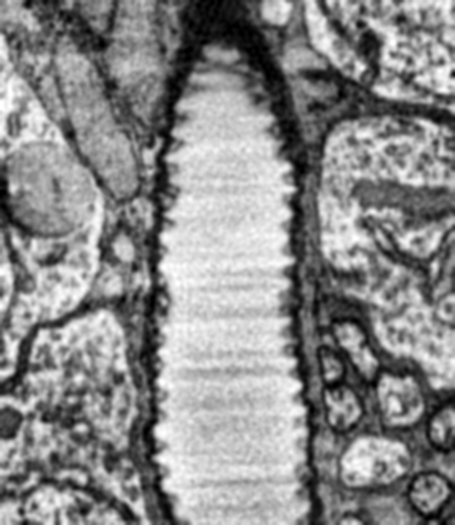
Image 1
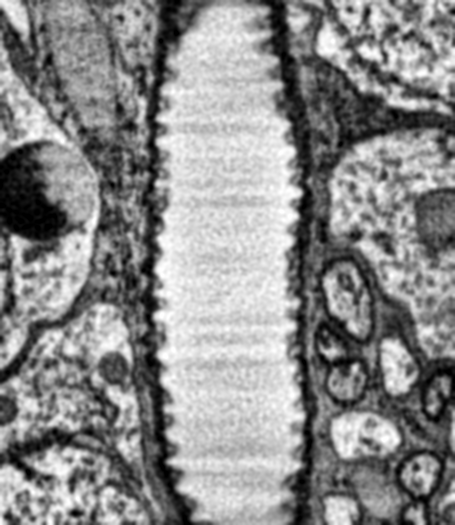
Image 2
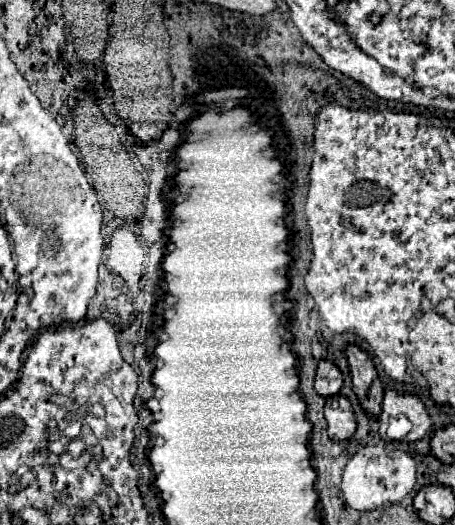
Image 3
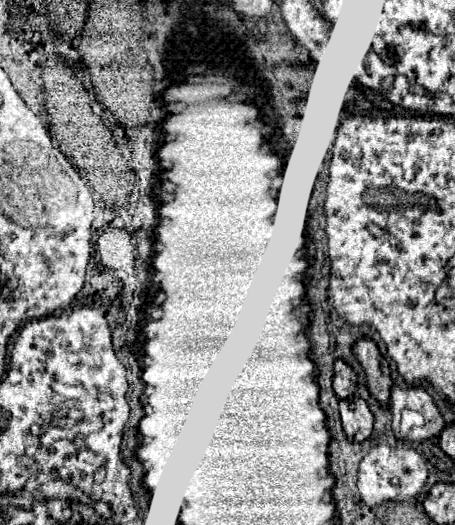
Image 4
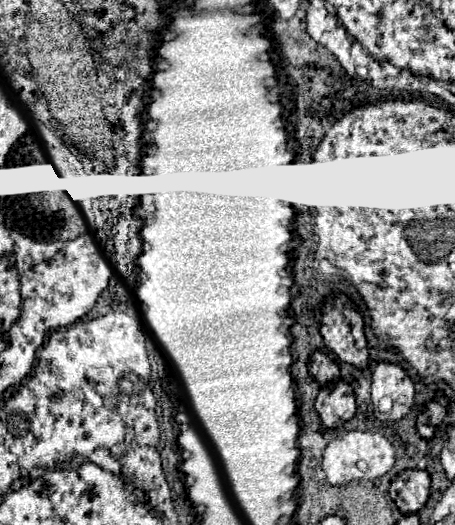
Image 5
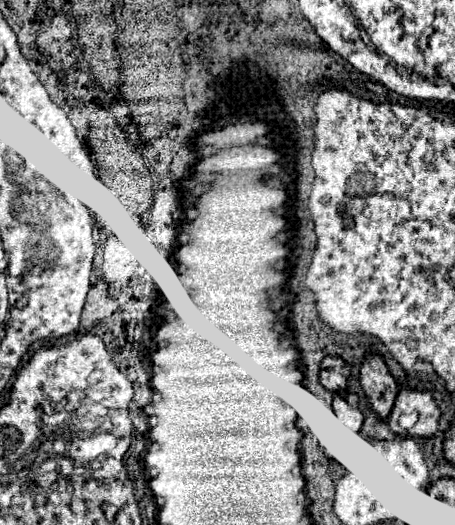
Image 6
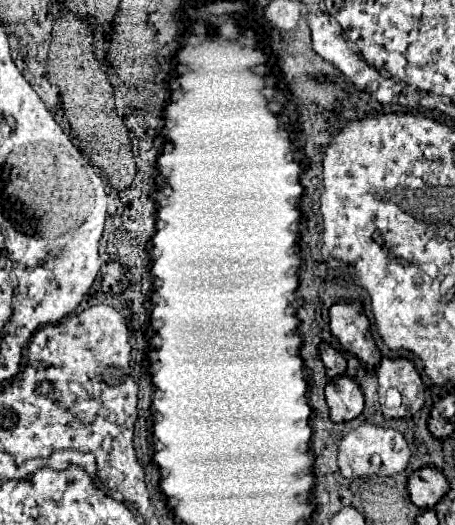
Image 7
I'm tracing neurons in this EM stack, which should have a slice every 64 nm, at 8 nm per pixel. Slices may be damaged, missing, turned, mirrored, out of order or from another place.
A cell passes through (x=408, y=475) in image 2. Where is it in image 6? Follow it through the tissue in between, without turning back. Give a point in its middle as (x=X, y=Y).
(x=450, y=498)

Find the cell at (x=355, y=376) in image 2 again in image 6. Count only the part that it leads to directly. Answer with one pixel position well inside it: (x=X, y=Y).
(x=349, y=419)

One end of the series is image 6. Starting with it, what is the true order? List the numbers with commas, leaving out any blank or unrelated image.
6, 3, 4, 1, 7, 5, 2

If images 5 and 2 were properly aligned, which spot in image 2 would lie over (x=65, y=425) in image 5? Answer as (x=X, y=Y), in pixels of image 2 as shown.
(x=50, y=415)

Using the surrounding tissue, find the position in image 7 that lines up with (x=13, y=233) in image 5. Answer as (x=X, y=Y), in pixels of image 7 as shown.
(x=4, y=228)

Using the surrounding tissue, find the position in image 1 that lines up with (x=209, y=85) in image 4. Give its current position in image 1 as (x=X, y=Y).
(x=223, y=90)

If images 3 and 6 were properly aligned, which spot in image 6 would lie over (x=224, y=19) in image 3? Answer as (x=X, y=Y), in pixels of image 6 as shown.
(x=236, y=4)

